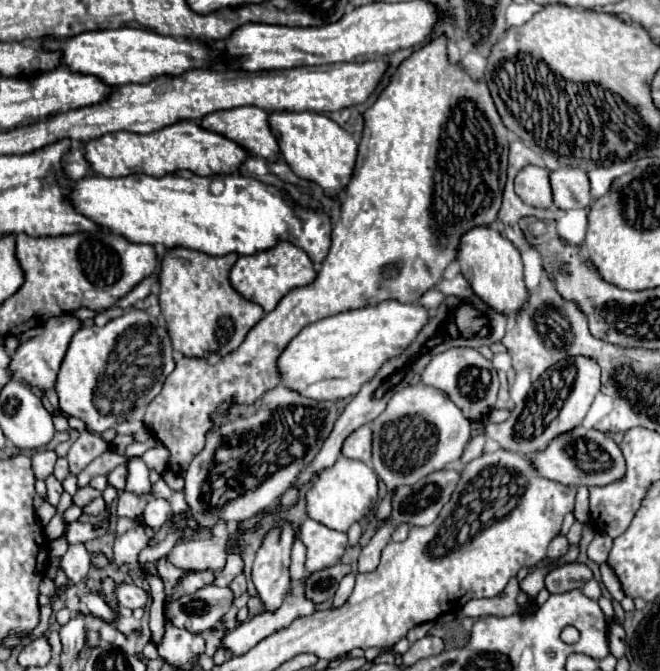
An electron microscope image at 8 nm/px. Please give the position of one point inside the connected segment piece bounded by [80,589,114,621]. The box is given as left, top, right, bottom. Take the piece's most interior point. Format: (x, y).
(94, 602)

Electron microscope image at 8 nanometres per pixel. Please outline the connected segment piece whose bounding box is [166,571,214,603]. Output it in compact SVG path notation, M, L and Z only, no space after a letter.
M188 571L186 577L182 577L176 587L174 587L174 593L170 597L166 597L166 603L172 603L184 595L190 595L206 585L212 585L214 581L214 573L212 571Z

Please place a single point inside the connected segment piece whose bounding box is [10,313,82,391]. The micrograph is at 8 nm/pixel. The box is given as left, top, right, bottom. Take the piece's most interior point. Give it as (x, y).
(36, 362)

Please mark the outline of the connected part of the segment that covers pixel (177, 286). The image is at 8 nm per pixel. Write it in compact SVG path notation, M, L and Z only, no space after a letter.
M174 247L164 253L160 271L160 309L176 351L188 357L202 357L202 353L218 353L224 357L234 351L262 319L264 309L258 303L244 299L228 281L228 273L236 259L236 253L212 257L184 247Z

